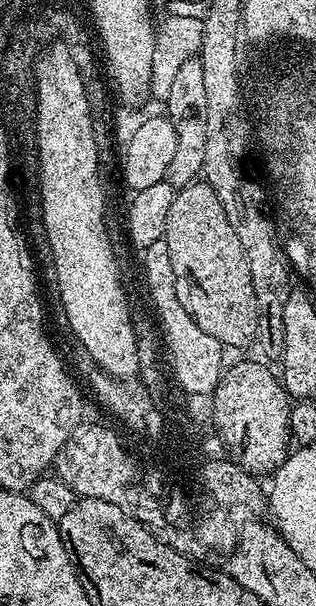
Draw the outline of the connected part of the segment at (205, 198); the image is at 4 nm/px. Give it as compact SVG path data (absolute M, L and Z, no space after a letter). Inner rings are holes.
M197 179L190 185L177 188L174 203L170 203L170 212L166 214L166 231L163 241L170 251L170 263L174 267L174 287L178 291L178 303L182 303L182 307L186 307L186 311L192 316L194 323L198 323L198 327L202 327L202 331L214 335L214 339L218 339L221 345L231 347L231 345L242 344L251 333L253 336L259 330L260 308L258 299L254 295L254 283L250 279L250 263L246 263L246 251L242 251L242 243L238 240L238 235L234 235L234 227L230 227L230 219L226 219L226 211L218 199L214 187L210 187L207 181Z

